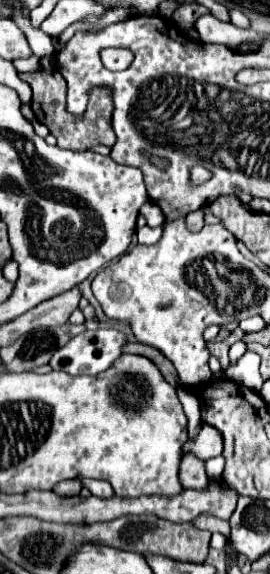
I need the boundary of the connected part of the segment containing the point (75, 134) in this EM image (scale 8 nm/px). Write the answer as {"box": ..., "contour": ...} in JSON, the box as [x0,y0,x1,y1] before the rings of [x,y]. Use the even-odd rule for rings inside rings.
{"box":[18,69,116,151],"contour":[[[40,69],[40,71],[32,71],[32,73],[18,73],[18,75],[22,81],[26,81],[32,87],[32,93],[34,93],[32,111],[34,111],[36,119],[40,123],[44,123],[50,129],[50,133],[58,139],[58,147],[70,149],[70,151],[84,151],[84,149],[90,149],[90,147],[100,145],[100,143],[108,145],[108,147],[112,147],[116,143],[116,135],[110,127],[112,111],[108,111],[108,103],[104,103],[104,95],[108,95],[108,99],[110,99],[110,93],[106,89],[96,89],[84,115],[72,115],[64,107],[64,103],[66,103],[66,79],[60,75],[60,71]]]}

